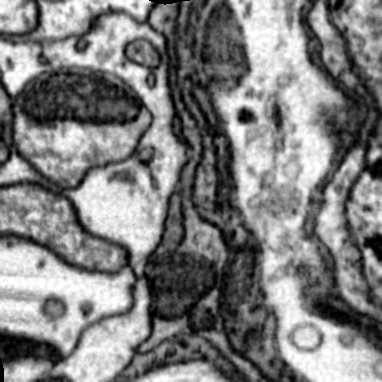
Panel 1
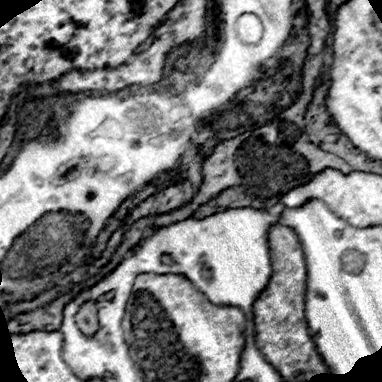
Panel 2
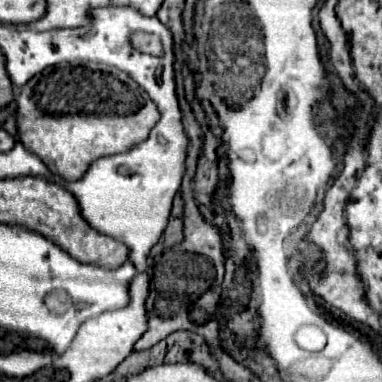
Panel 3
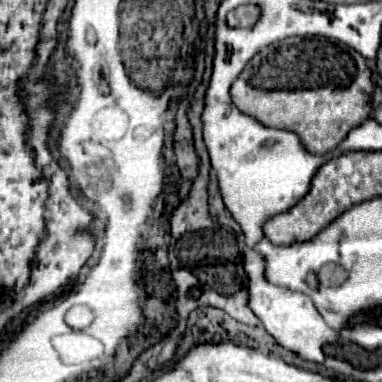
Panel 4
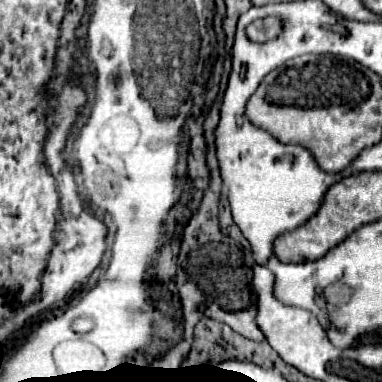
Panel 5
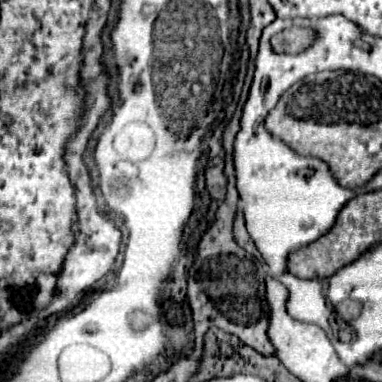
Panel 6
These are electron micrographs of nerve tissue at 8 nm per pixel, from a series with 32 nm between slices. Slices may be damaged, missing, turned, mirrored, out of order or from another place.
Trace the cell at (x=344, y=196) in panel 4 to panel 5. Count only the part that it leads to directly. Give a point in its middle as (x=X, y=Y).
(x=366, y=198)

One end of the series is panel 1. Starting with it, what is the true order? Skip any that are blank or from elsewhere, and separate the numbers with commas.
1, 2, 3, 4, 5, 6

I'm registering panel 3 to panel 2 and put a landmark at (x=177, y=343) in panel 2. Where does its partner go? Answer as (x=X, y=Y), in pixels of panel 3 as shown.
(x=83, y=109)

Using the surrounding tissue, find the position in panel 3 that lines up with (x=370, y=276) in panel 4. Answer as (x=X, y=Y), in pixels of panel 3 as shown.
(x=19, y=303)

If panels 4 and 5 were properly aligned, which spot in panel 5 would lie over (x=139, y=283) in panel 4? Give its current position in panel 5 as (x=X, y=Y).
(x=143, y=294)

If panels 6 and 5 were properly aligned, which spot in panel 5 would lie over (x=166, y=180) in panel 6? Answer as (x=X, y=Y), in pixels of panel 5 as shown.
(x=152, y=172)

